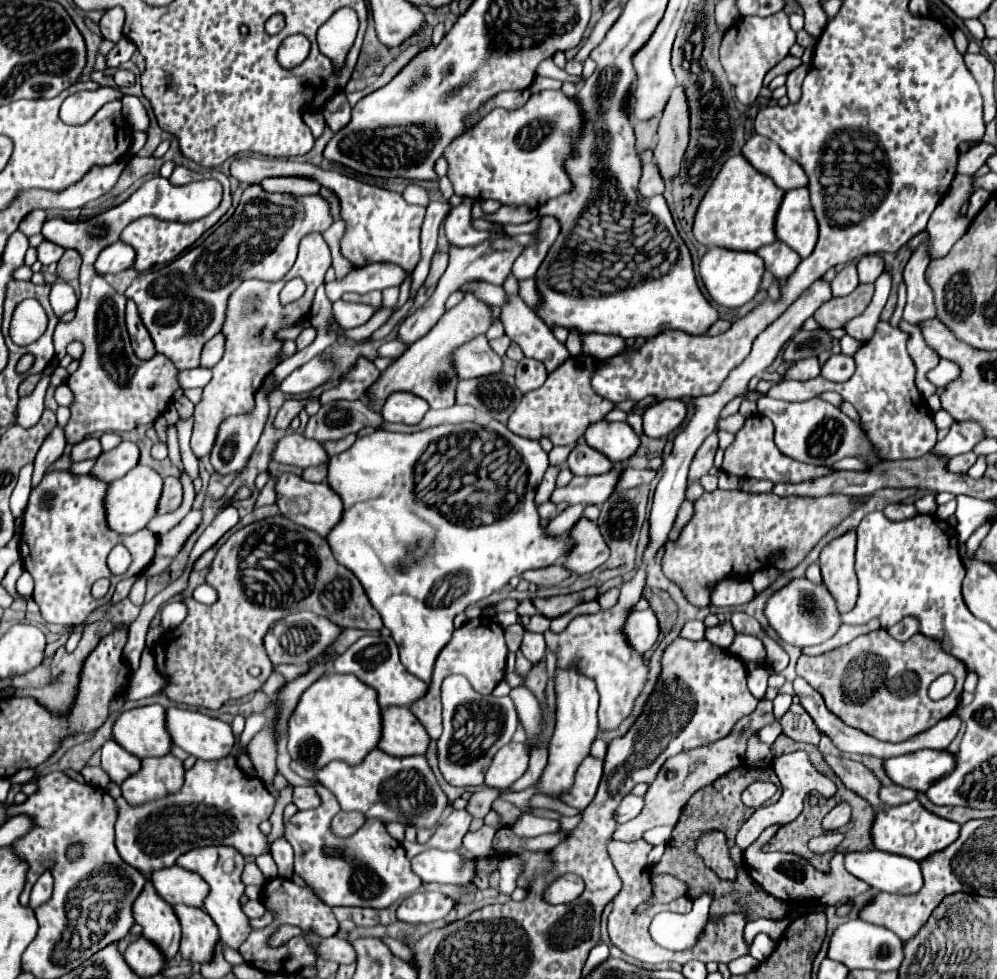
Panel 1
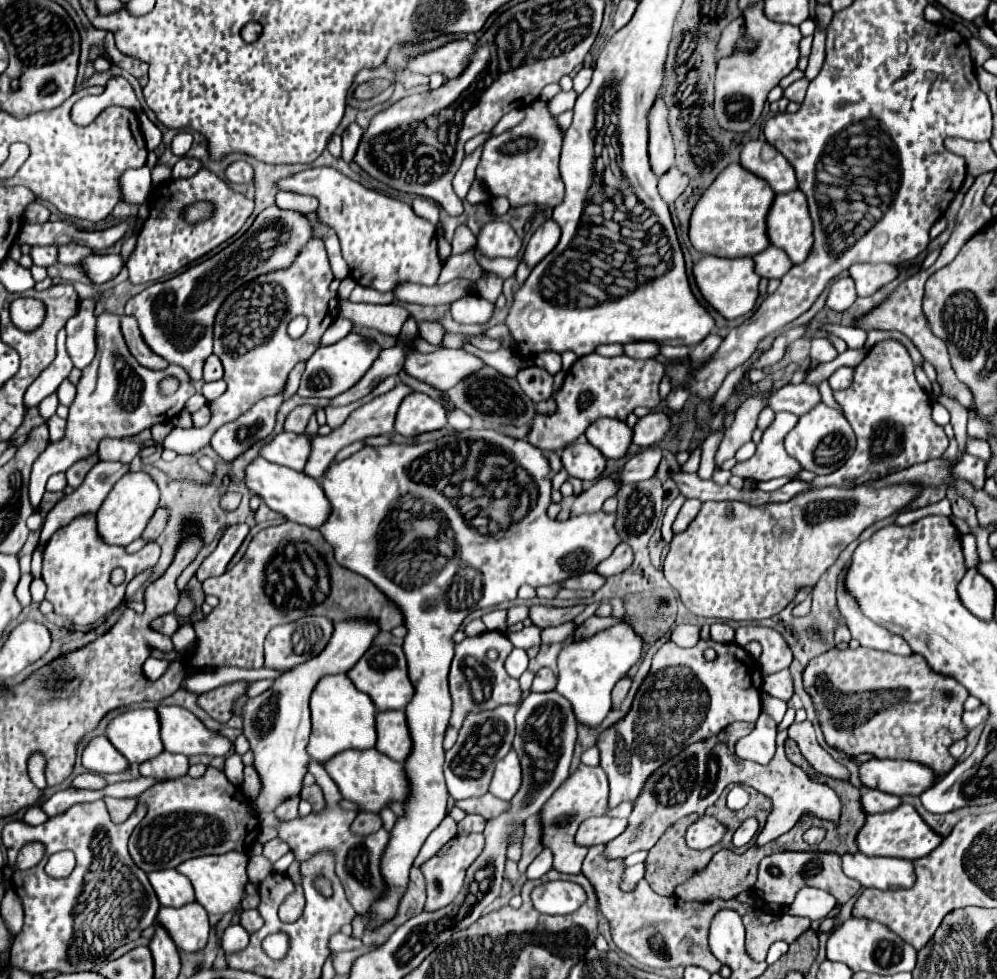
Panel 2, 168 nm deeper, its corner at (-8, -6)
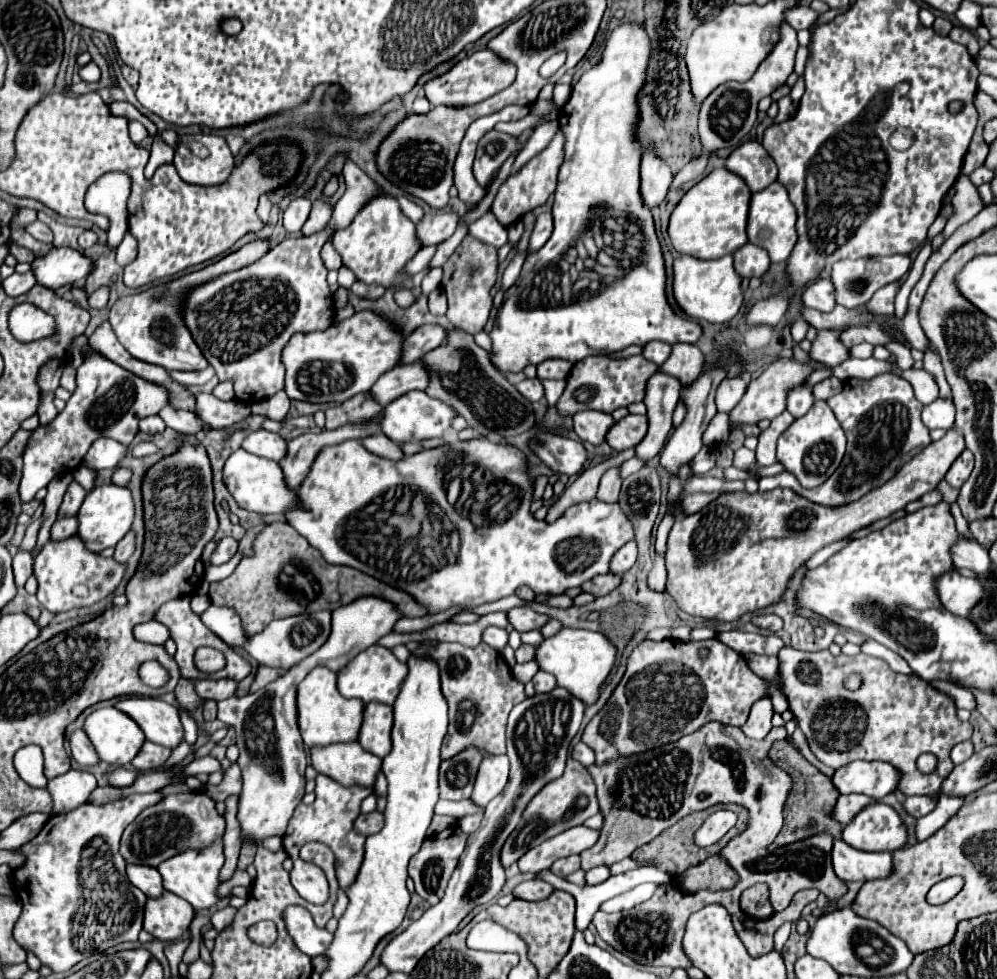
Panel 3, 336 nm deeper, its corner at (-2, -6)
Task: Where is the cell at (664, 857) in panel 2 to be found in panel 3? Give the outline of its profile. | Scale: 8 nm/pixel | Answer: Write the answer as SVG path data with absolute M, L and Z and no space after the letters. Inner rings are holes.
M730 805L730 809L738 815L738 823L736 823L736 827L722 839L722 841L718 841L718 843L714 843L714 845L710 845L710 847L706 847L706 849L702 849L702 847L696 847L694 845L694 841L692 841L692 837L694 837L694 831L702 825L702 821L708 817L708 811L698 811L698 813L692 813L692 815L688 815L688 817L684 817L684 819L680 819L676 825L672 825L670 829L666 829L664 833L660 833L654 841L650 841L650 843L646 843L646 845L642 845L642 847L638 847L634 853L632 853L632 857L636 859L636 861L644 861L644 859L654 859L656 863L658 863L658 869L662 869L662 871L666 871L668 875L680 875L682 871L686 871L688 867L694 867L694 865L700 865L702 861L706 861L710 855L716 855L734 835L738 835L740 833L740 829L742 827L746 827L746 823L748 823L748 813L744 811L744 809L740 809L740 805Z

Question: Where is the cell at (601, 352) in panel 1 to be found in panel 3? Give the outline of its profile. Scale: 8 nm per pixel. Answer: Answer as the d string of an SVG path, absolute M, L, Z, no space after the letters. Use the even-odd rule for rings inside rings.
M650 341L650 345L644 345L642 355L660 367L670 357L670 353L672 353L672 345L666 345L664 341Z

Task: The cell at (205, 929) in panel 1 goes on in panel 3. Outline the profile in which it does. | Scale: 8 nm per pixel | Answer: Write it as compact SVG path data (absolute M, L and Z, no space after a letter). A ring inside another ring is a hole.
M164 891L160 897L146 901L144 929L156 939L172 943L188 931L192 915L194 909L188 901L182 901L178 895Z

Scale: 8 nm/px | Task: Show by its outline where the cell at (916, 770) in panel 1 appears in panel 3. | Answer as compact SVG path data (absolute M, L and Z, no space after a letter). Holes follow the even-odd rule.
M852 761L832 775L838 793L862 793L876 801L892 793L898 785L898 771L890 763Z

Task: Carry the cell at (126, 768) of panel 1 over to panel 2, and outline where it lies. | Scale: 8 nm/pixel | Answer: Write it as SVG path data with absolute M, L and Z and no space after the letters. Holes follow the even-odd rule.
M94 737L82 753L82 765L94 773L122 773L130 769L128 759L112 747L108 737Z

